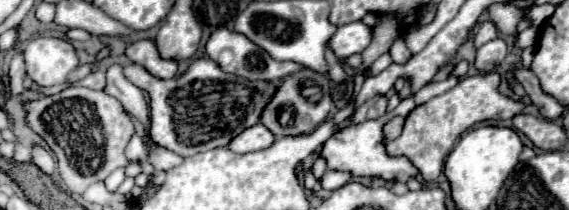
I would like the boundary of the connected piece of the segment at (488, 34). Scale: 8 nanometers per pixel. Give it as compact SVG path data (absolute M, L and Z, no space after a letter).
M484 21L484 23L480 25L476 37L474 37L474 45L476 45L476 49L478 49L478 47L482 47L484 43L488 43L488 41L492 41L492 39L496 39L496 37L498 37L496 25L494 25L492 21Z

